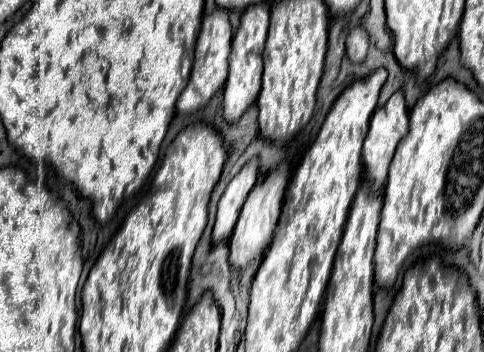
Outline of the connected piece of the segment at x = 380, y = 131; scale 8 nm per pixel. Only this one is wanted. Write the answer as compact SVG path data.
M395 92L383 106L383 114L373 114L371 126L363 144L363 166L365 176L377 188L383 190L387 182L389 162L399 140L409 132L409 112L405 106L403 92Z

